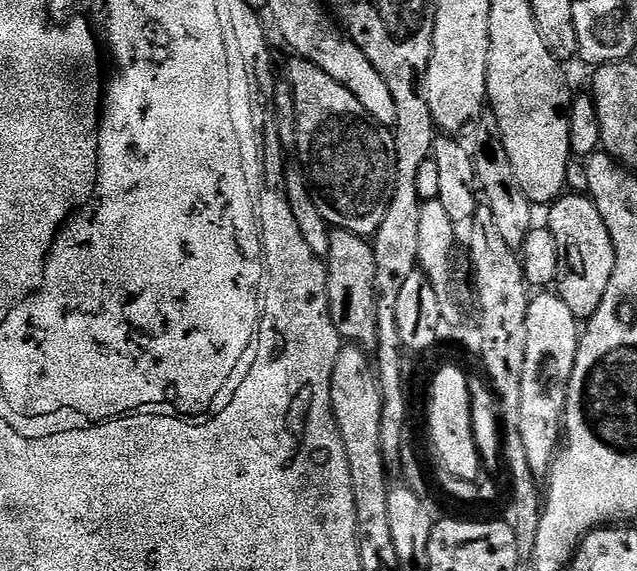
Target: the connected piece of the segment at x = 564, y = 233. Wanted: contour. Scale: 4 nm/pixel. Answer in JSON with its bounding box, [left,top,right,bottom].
[548,193,616,321]

